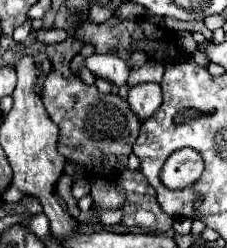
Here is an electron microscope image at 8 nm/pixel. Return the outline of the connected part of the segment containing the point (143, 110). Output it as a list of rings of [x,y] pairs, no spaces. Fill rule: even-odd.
[[[156,82],[136,84],[128,92],[128,104],[140,120],[150,118],[162,104],[162,90]]]

